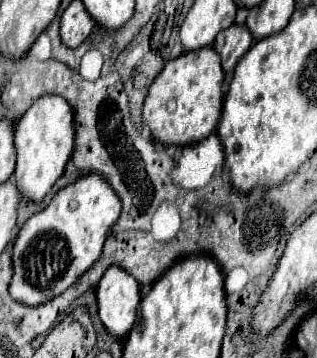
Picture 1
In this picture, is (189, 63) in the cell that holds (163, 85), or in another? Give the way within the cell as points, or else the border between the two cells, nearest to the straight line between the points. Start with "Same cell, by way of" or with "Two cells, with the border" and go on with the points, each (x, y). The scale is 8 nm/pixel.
Same cell, by way of (183, 73)

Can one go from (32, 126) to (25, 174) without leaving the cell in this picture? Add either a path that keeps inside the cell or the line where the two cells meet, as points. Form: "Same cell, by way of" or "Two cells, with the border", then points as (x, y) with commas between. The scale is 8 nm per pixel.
Same cell, by way of (28, 172)

